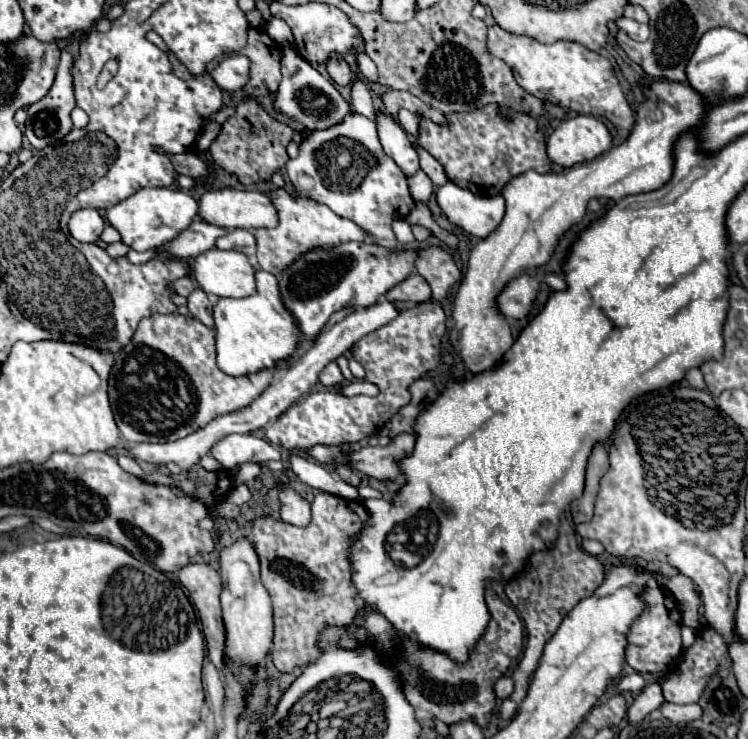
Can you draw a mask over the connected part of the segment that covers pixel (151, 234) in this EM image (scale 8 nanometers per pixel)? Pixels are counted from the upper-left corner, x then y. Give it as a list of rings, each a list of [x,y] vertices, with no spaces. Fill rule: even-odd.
[[[140,188],[136,194],[108,208],[104,218],[110,222],[110,226],[114,226],[120,232],[122,242],[126,246],[144,252],[162,248],[166,242],[176,238],[184,228],[190,226],[196,214],[198,214],[198,202],[188,192],[170,188]]]

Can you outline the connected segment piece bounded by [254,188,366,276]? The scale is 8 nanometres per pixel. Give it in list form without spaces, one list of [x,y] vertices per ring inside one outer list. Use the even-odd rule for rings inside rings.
[[[276,188],[268,194],[278,212],[278,226],[276,228],[258,228],[254,230],[256,246],[258,246],[258,266],[274,276],[278,276],[288,264],[292,264],[298,256],[312,250],[314,246],[332,248],[334,244],[348,242],[348,240],[364,240],[364,230],[360,230],[348,218],[334,214],[326,204],[314,202],[310,198],[290,196],[284,188]]]

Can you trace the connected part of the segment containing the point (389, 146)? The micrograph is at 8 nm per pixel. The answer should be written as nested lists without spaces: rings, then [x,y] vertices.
[[[376,112],[376,128],[378,128],[378,138],[380,138],[384,152],[402,168],[406,176],[416,174],[420,168],[418,152],[412,144],[412,138],[396,122],[396,118],[390,118],[390,114]]]

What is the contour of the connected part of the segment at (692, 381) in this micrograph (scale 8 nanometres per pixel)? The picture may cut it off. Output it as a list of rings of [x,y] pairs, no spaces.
[[[692,368],[686,372],[686,382],[692,386],[692,388],[698,388],[698,390],[704,390],[706,388],[706,382],[702,378],[702,372],[698,368]]]

